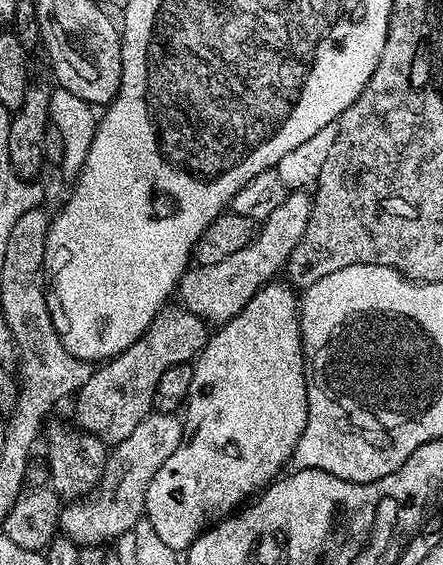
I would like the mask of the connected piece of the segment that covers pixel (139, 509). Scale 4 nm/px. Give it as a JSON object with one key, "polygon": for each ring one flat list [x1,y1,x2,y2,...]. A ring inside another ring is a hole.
{"polygon":[[153,412,138,422,138,426,134,426,134,434,109,451,98,487,87,498,73,500,61,507,58,528,62,535,80,546,101,546,107,540,108,543,115,542,120,535,135,528,144,516,148,484,154,474,162,470,162,462,178,450,183,438,184,425,179,415]]}

